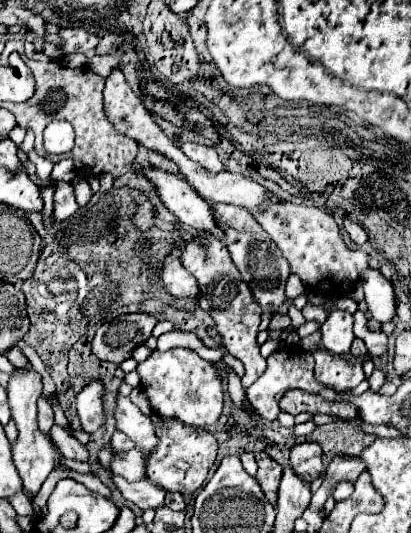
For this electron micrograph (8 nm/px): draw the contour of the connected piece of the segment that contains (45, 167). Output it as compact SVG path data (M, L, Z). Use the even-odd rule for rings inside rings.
M35 149L30 150L28 159L36 164L36 168L38 168L38 176L40 176L42 180L44 180L46 176L50 176L50 172L52 172L52 168L54 168L54 162L52 162L52 160L40 156Z

